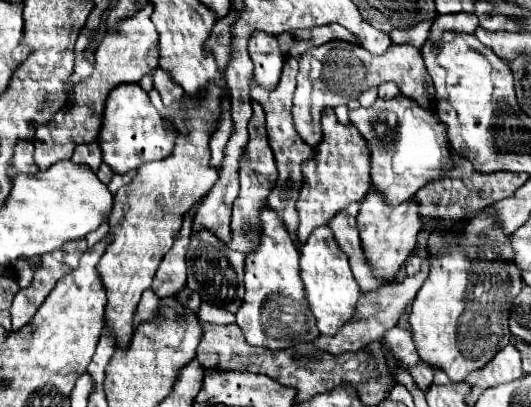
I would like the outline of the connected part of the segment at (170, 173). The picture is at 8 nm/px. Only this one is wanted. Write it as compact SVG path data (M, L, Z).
M209 91L209 99L205 99L205 103L201 103L201 107L189 107L187 105L189 135L187 137L179 135L179 139L175 143L175 149L169 157L165 157L161 161L153 161L153 163L143 163L137 169L135 179L127 187L121 187L115 195L115 207L113 207L111 217L109 217L109 233L113 235L113 241L107 245L107 251L103 253L103 257L97 265L97 273L99 273L99 279L105 287L105 291L107 291L103 331L107 331L115 339L115 349L117 351L119 349L125 351L131 343L135 307L141 299L141 293L147 287L151 287L151 281L155 277L155 271L157 271L163 255L171 249L173 233L177 233L181 229L183 213L189 211L191 205L197 203L201 197L205 197L217 181L217 171L213 171L213 167L209 167L209 147L205 147L205 135L209 135L209 119L213 119L211 113L215 109L217 109L217 91Z

